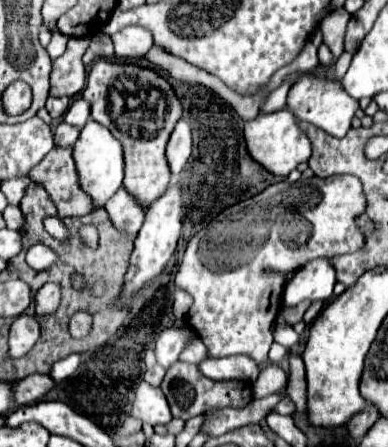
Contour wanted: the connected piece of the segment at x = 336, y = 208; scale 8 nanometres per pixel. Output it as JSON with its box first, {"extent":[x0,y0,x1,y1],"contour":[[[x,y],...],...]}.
{"extent":[175,175,367,367],"contour":[[[335,175],[327,179],[311,177],[299,179],[297,183],[281,181],[267,187],[263,193],[225,209],[203,231],[191,237],[175,275],[175,284],[191,293],[195,299],[187,313],[187,323],[199,331],[209,355],[229,357],[245,353],[265,367],[265,363],[269,363],[267,353],[273,343],[271,325],[281,311],[281,293],[285,285],[281,275],[267,275],[265,267],[275,267],[281,273],[289,273],[319,257],[355,253],[361,249],[361,245],[365,245],[365,235],[361,235],[355,221],[361,213],[365,213],[365,209],[367,201],[361,181],[353,175]]]}

